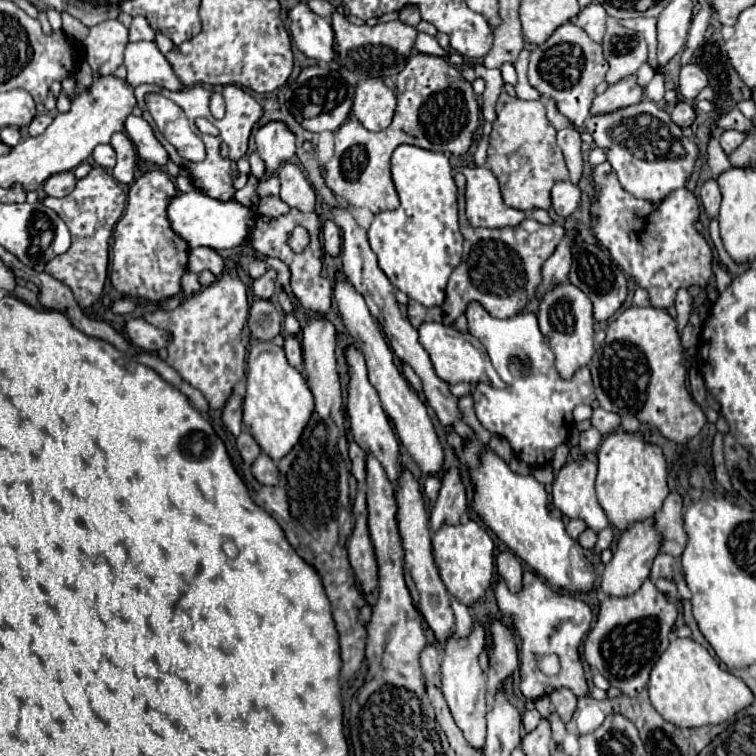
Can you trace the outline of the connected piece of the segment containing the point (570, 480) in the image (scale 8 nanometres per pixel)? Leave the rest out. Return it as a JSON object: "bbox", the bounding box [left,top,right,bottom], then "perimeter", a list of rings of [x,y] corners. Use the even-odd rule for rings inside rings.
{"bbox":[552,461,608,533],"perimeter":[[[570,461],[566,463],[554,483],[552,499],[562,515],[570,519],[584,519],[596,533],[608,527],[608,517],[596,497],[596,465],[590,461]]]}

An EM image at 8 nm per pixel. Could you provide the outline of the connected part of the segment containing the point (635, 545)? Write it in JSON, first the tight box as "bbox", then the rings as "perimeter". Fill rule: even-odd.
{"bbox":[600,521,660,597],"perimeter":[[[650,521],[630,525],[618,539],[612,561],[606,563],[604,571],[600,573],[600,589],[610,597],[628,597],[636,593],[644,583],[644,579],[648,579],[652,561],[658,551],[660,551],[660,535],[654,531]]]}

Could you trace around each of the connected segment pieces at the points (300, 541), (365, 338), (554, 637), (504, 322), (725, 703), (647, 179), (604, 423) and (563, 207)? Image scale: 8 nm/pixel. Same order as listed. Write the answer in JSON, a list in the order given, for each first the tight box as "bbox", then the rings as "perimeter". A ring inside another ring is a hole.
[{"bbox":[256,319,366,681],"perimeter":[[[314,319],[310,321],[304,329],[302,329],[302,349],[304,349],[304,365],[306,365],[306,373],[308,373],[308,387],[314,395],[316,401],[316,409],[312,413],[310,423],[306,425],[298,445],[278,463],[280,469],[280,483],[276,487],[262,487],[256,493],[256,503],[262,505],[262,509],[274,517],[280,527],[284,529],[284,535],[288,539],[288,543],[296,549],[296,553],[310,563],[326,589],[326,595],[330,599],[332,605],[332,617],[336,623],[336,631],[340,635],[340,653],[342,653],[342,679],[348,681],[350,677],[354,677],[354,673],[360,669],[360,663],[364,659],[364,643],[366,643],[366,629],[358,625],[356,617],[358,617],[358,609],[364,605],[364,597],[360,595],[360,589],[356,587],[352,573],[350,573],[350,563],[346,561],[346,555],[342,553],[342,557],[334,557],[334,547],[338,545],[340,539],[340,523],[346,523],[346,519],[352,515],[350,511],[350,461],[348,461],[348,441],[346,441],[346,433],[344,433],[344,417],[342,417],[342,387],[340,387],[340,377],[336,371],[336,357],[334,357],[334,347],[336,347],[336,331],[334,325],[326,319]]]},{"bbox":[334,273,444,475],"perimeter":[[[342,273],[336,275],[334,297],[336,297],[338,309],[342,313],[342,319],[344,319],[344,325],[348,329],[348,333],[354,337],[358,349],[364,351],[370,383],[376,387],[376,391],[380,395],[380,401],[382,401],[382,407],[384,407],[386,415],[390,417],[390,421],[394,423],[394,429],[396,429],[402,445],[408,449],[408,453],[414,457],[414,461],[418,463],[418,467],[426,475],[438,475],[442,471],[442,465],[444,465],[444,449],[438,441],[432,419],[426,411],[426,405],[420,401],[418,393],[410,387],[410,383],[406,381],[402,371],[394,365],[394,353],[388,347],[380,325],[376,323],[376,319],[372,319],[372,315],[370,315],[370,311],[364,303],[364,297],[354,291],[354,287],[344,279]]]},{"bbox":[496,571,592,699],"perimeter":[[[526,571],[522,577],[522,589],[518,593],[512,593],[504,579],[496,585],[496,599],[500,613],[504,617],[512,619],[512,627],[520,635],[522,647],[520,647],[520,691],[526,699],[538,699],[544,695],[550,695],[554,689],[566,687],[576,697],[582,697],[588,693],[588,683],[584,677],[584,667],[580,661],[580,641],[588,633],[592,625],[592,613],[590,607],[569,593],[556,593],[552,591],[546,581],[536,575],[534,571]],[[560,635],[560,637],[558,637]],[[558,653],[560,657],[560,673],[554,677],[544,675],[538,669],[538,655],[550,655]]]},{"bbox":[466,301,596,467],"perimeter":[[[472,301],[466,307],[468,333],[472,333],[488,351],[488,357],[510,387],[494,389],[486,383],[478,383],[472,389],[474,411],[478,421],[490,433],[508,439],[514,455],[530,467],[542,467],[550,463],[554,449],[568,439],[572,429],[572,409],[580,403],[590,405],[596,395],[588,367],[580,367],[572,379],[562,379],[554,367],[548,341],[538,329],[534,313],[518,313],[508,319],[492,317],[480,303]]]},{"bbox":[648,637,754,727],"perimeter":[[[690,637],[670,641],[668,649],[660,655],[650,673],[648,693],[654,709],[666,721],[678,727],[702,727],[722,723],[754,701],[748,685],[732,673],[720,669],[714,657]]]},{"bbox":[584,101,698,203],"perimeter":[[[640,101],[608,115],[590,115],[584,125],[594,137],[594,143],[604,149],[624,191],[650,203],[660,203],[674,189],[684,187],[698,157],[694,141],[684,137],[682,129],[672,123],[670,115],[652,101]]]},{"bbox":[590,407,620,435],"perimeter":[[[602,407],[594,409],[590,421],[592,421],[592,427],[596,427],[602,435],[608,435],[608,433],[612,433],[612,431],[616,431],[620,427],[620,415],[604,411]]]},{"bbox":[552,181,582,217],"perimeter":[[[560,181],[552,187],[552,207],[556,215],[568,217],[580,209],[582,189],[572,181]]]}]

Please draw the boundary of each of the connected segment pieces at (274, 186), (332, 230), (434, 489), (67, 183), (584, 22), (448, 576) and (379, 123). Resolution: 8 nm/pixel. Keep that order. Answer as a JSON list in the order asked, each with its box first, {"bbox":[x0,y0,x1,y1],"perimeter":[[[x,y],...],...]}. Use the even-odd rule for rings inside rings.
[{"bbox":[258,175,280,197],"perimeter":[[[270,175],[270,177],[266,177],[266,179],[262,179],[258,183],[258,195],[260,197],[278,195],[278,189],[280,189],[280,183],[278,183],[278,177],[276,175]]]},{"bbox":[322,221,342,257],"perimeter":[[[324,221],[322,227],[322,239],[324,239],[324,251],[330,253],[332,257],[338,257],[342,251],[342,237],[340,237],[340,229],[334,221]]]},{"bbox":[424,477,440,503],"perimeter":[[[426,477],[426,481],[424,481],[424,491],[426,491],[428,499],[434,503],[436,497],[438,497],[438,491],[440,491],[440,479],[438,479],[438,477]]]},{"bbox":[44,171,76,197],"perimeter":[[[64,171],[64,173],[52,175],[44,183],[44,191],[46,191],[46,195],[52,195],[52,197],[64,197],[74,189],[74,185],[76,185],[74,173],[72,171]]]},{"bbox":[574,1,606,41],"perimeter":[[[592,1],[588,7],[584,7],[578,17],[574,19],[574,23],[578,27],[582,27],[594,41],[602,41],[604,31],[606,31],[606,11],[600,3]]]},{"bbox":[432,521,494,607],"perimeter":[[[466,521],[454,527],[442,525],[440,531],[432,535],[432,553],[448,593],[466,607],[476,603],[490,587],[494,573],[494,541],[476,521]]]},{"bbox":[352,79,396,131],"perimeter":[[[366,79],[356,87],[352,115],[368,129],[382,131],[390,125],[396,107],[394,91],[382,79]]]}]

